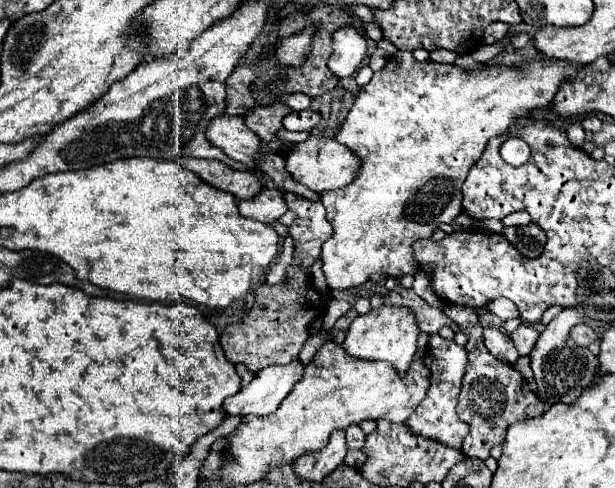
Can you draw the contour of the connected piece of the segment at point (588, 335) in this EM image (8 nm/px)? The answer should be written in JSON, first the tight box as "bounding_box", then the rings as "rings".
{"bounding_box":[571,323,599,347],"rings":[[[581,323],[581,325],[575,325],[573,329],[571,329],[571,337],[575,339],[575,343],[577,345],[581,345],[581,347],[587,347],[587,345],[591,345],[593,341],[597,341],[599,339],[599,335],[597,335],[597,331],[593,331],[589,325],[585,325],[585,323]]]}

